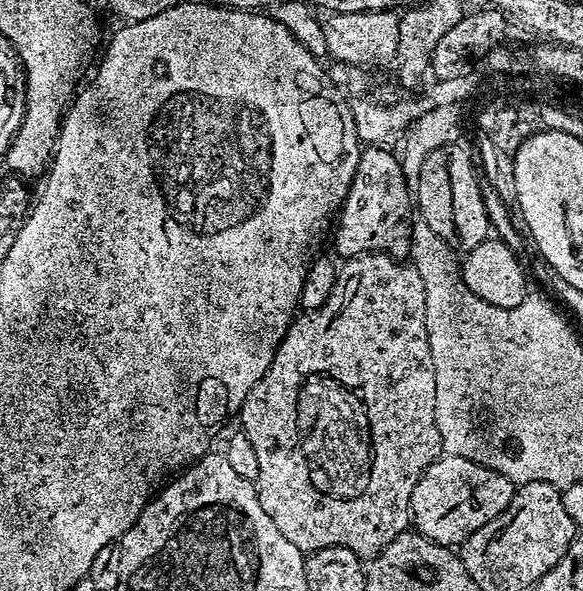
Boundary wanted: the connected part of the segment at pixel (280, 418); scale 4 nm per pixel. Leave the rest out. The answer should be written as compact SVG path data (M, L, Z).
M366 252L362 256L353 256L345 259L343 263L339 265L336 281L330 290L330 298L326 298L326 302L322 302L320 308L305 311L293 319L292 324L286 330L286 334L278 346L278 350L274 354L274 358L270 362L270 366L266 370L266 374L262 374L262 378L252 387L250 394L246 394L246 398L242 402L238 413L238 419L244 423L242 432L246 438L249 439L250 445L253 446L258 456L258 474L254 481L256 497L258 498L258 502L262 502L262 510L266 510L266 514L270 514L270 522L274 522L274 526L278 526L279 532L282 533L288 541L294 542L294 546L298 546L298 550L305 554L317 552L323 548L342 546L346 550L353 552L354 555L360 557L361 561L371 562L382 549L386 546L390 546L390 542L394 542L394 538L397 534L405 531L405 529L409 527L410 513L408 510L408 498L412 495L414 478L419 476L421 472L426 471L429 464L437 459L442 452L440 435L438 434L438 426L436 425L436 367L434 366L434 358L430 354L430 338L426 334L426 286L422 286L422 274L418 274L418 270L411 263L401 262L397 257L387 255L383 252Z

